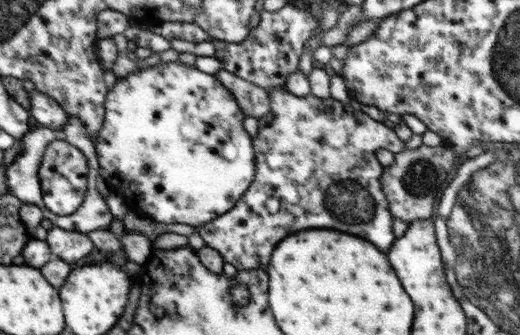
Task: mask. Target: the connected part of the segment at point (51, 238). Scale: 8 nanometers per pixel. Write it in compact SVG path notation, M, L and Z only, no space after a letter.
M56 226L48 230L46 242L52 254L58 256L57 259L70 265L80 261L81 258L86 258L93 249L93 242L89 236L84 236L80 232L66 232Z

